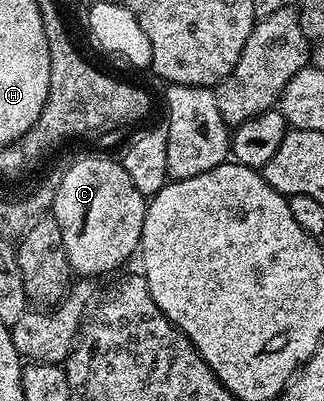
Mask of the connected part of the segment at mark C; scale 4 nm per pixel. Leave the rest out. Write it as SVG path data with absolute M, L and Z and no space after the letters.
M91 155L88 159L79 159L64 175L60 174L58 180L59 188L51 215L60 229L68 265L76 276L107 275L117 270L134 251L136 254L140 250L148 200L137 189L137 185L133 185L133 180L129 178L129 173L125 173L118 158L102 159L99 155Z

